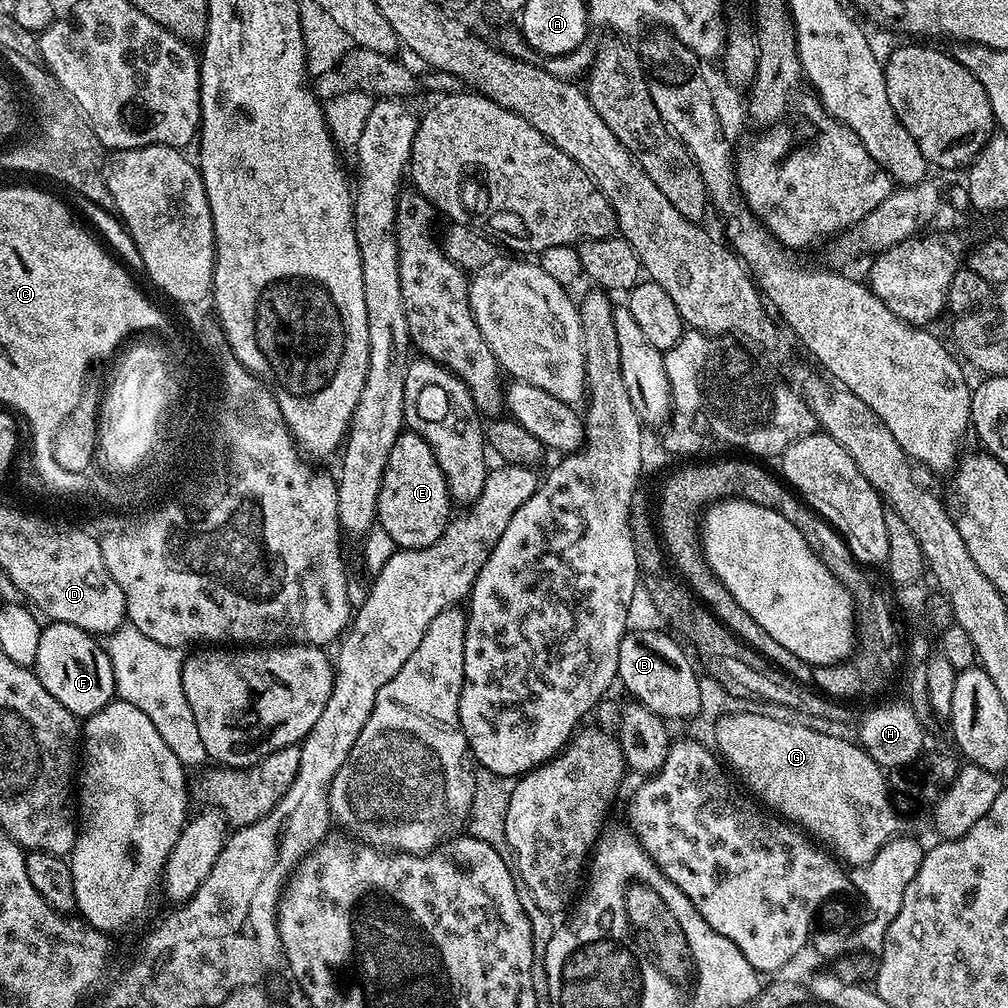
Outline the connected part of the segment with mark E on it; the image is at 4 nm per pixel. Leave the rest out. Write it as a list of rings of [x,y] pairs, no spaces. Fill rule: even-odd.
[[[401,432],[398,442],[394,442],[394,450],[390,450],[390,458],[382,474],[376,507],[379,527],[390,534],[397,549],[434,546],[448,528],[449,520],[453,519],[452,508],[454,501],[438,466],[438,458],[434,458],[434,450],[430,450],[418,433]]]

